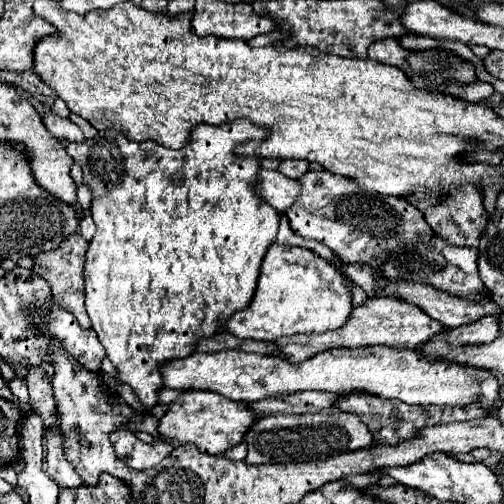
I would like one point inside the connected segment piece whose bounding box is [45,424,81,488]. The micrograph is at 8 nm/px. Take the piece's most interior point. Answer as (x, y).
(58, 469)

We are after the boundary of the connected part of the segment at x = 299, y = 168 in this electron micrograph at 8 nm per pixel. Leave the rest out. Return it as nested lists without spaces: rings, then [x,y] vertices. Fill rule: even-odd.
[[[283,160],[277,170],[281,170],[283,176],[299,178],[301,174],[307,172],[307,168],[309,168],[309,162],[305,162],[305,160]]]

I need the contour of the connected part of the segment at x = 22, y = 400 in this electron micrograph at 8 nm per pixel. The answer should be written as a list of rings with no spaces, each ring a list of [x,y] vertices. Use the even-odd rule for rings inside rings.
[[[13,378],[13,380],[9,382],[9,388],[11,388],[17,404],[19,404],[21,408],[25,408],[25,406],[29,404],[29,392],[27,392],[25,380],[23,380],[23,378]]]

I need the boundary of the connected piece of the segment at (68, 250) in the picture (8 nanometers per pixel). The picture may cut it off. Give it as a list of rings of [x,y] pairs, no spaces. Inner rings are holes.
[[[73,234],[69,236],[69,240],[65,240],[65,244],[61,244],[59,248],[39,254],[35,256],[35,268],[33,272],[37,272],[41,278],[45,278],[51,286],[53,292],[53,300],[69,310],[83,329],[92,328],[92,323],[85,312],[85,280],[83,280],[83,264],[85,264],[85,252],[89,248],[89,242],[81,236],[81,234]]]

